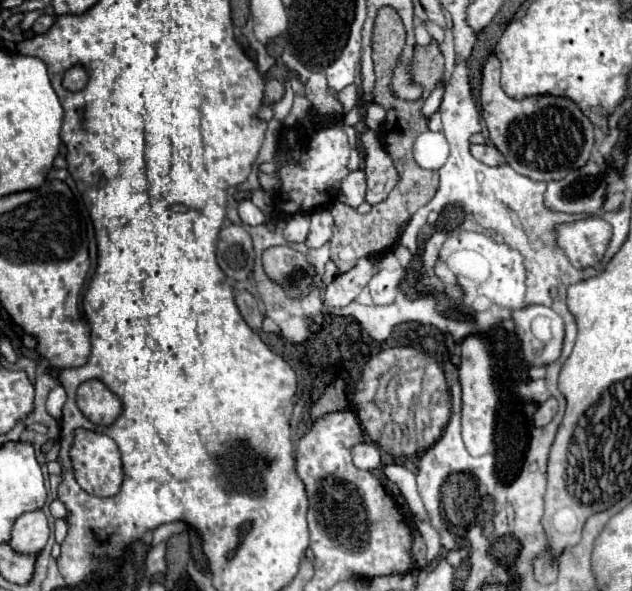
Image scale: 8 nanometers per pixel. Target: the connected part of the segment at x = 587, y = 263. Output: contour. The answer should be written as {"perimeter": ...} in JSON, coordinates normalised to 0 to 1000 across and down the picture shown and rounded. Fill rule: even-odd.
{"perimeter":[[[937,364],[908,377],[889,377],[880,384],[880,411],[896,428],[911,455],[943,452],[965,411],[965,377]]]}

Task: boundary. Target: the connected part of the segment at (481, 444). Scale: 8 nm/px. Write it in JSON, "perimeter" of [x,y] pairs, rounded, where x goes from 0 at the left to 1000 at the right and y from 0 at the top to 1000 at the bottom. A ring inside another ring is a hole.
{"perimeter":[[[744,567],[731,577],[731,618],[728,618],[728,651],[731,651],[731,743],[747,773],[769,770],[782,746],[782,699],[788,685],[788,662],[778,645],[778,604],[772,584],[763,570]]]}

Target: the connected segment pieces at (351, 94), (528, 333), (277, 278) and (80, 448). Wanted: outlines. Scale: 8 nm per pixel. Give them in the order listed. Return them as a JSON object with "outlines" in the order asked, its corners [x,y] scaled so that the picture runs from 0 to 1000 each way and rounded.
{"outlines":[[[[560,140],[551,144],[551,147],[544,147],[544,151],[535,157],[535,168],[538,168],[541,178],[544,178],[544,188],[554,188],[554,184],[560,181],[560,174],[563,174],[563,157],[566,157],[566,151],[563,151]]],[[[835,516],[813,523],[810,543],[829,618],[864,621],[886,604],[892,547],[883,530],[864,516]]],[[[427,418],[415,428],[415,448],[418,462],[462,503],[484,499],[491,492],[497,452],[475,425],[462,418]]],[[[120,726],[117,750],[111,756],[111,777],[114,777],[114,790],[117,790],[117,807],[133,831],[155,838],[155,841],[174,841],[174,838],[187,834],[193,807],[196,807],[193,780],[190,780],[184,750],[171,736],[136,729],[136,726]]]]}

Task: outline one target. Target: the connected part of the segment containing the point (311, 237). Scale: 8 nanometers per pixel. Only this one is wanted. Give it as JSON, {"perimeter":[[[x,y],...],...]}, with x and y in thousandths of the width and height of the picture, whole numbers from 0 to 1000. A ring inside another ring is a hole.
{"perimeter":[[[522,357],[497,360],[494,374],[491,374],[491,394],[484,401],[484,415],[487,418],[509,418],[513,411],[522,408],[525,387],[528,387],[528,371],[525,371]]]}

